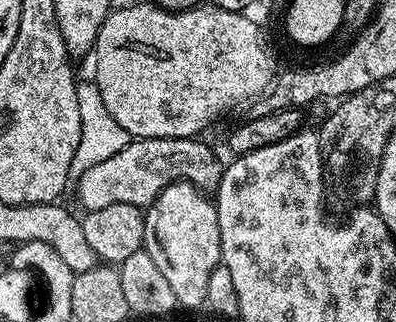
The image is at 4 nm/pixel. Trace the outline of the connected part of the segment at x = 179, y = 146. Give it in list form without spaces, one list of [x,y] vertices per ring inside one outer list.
[[[132,138],[127,143],[125,149],[113,157],[109,157],[107,161],[101,161],[99,165],[95,165],[78,178],[79,183],[79,201],[84,206],[83,209],[88,211],[96,211],[106,206],[117,204],[129,204],[140,209],[150,207],[151,203],[159,196],[164,189],[176,181],[186,181],[192,183],[194,187],[199,188],[204,193],[214,192],[219,186],[221,177],[223,176],[224,164],[219,163],[219,159],[206,147],[205,144],[199,143],[198,138],[189,139],[136,139]]]

